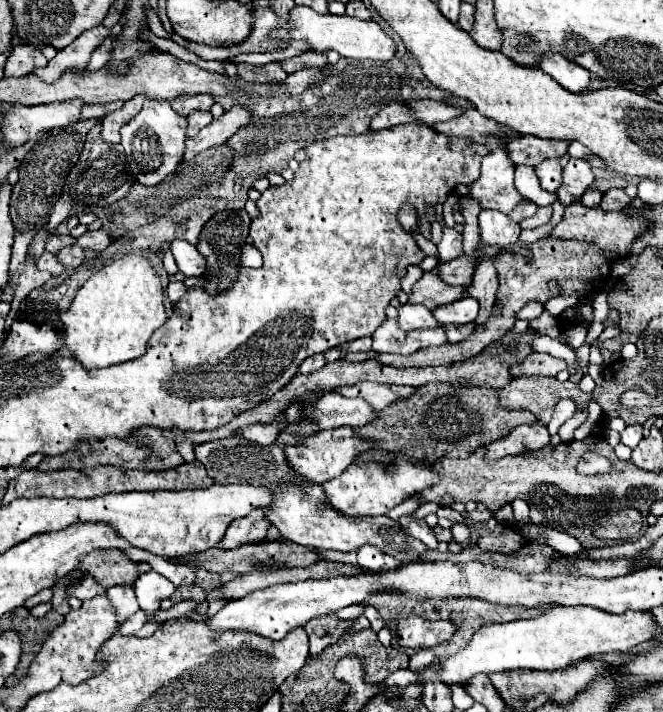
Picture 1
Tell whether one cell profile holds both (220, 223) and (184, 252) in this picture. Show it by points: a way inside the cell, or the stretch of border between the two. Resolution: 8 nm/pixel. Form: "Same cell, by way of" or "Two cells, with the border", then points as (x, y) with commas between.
Two cells, with the border (196, 246), (198, 248), (198, 251), (207, 259), (207, 273)

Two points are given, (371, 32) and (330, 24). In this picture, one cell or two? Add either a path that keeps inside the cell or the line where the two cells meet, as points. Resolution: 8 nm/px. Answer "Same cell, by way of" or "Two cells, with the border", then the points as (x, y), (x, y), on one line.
Same cell, by way of (351, 31)

